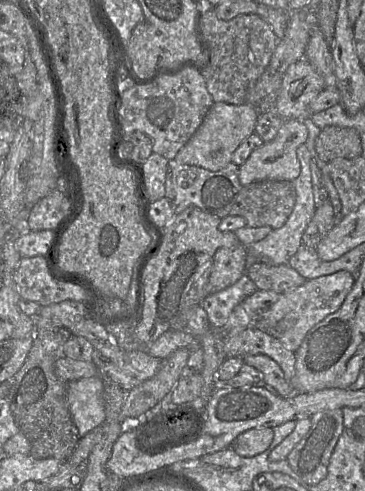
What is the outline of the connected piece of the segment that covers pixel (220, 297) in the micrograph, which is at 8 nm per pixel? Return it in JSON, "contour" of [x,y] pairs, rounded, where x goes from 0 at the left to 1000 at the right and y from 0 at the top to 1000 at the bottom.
{"contour":[[[668,558],[644,578],[564,603],[548,621],[564,633],[581,666],[611,672],[641,625],[701,591],[707,589],[696,574]]]}

